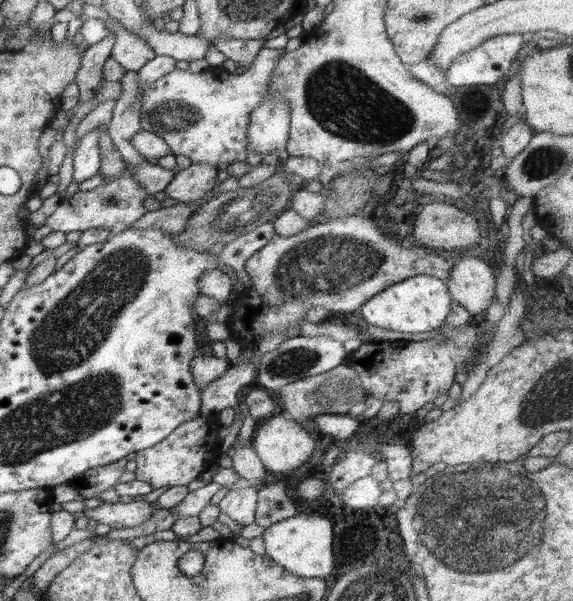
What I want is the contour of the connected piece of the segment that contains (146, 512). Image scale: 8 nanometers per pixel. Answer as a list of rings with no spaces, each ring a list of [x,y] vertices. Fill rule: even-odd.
[[[134,500],[129,503],[101,502],[98,508],[88,508],[82,515],[88,519],[95,520],[98,524],[125,525],[125,528],[131,528],[145,523],[149,518],[159,510],[156,503]]]

